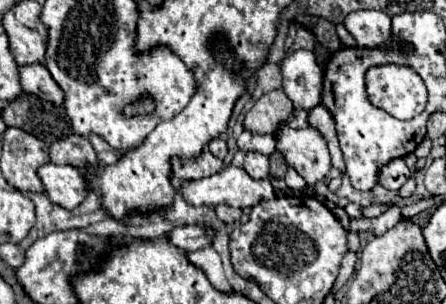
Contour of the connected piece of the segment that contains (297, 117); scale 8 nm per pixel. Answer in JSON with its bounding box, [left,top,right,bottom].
[288,109,310,127]

